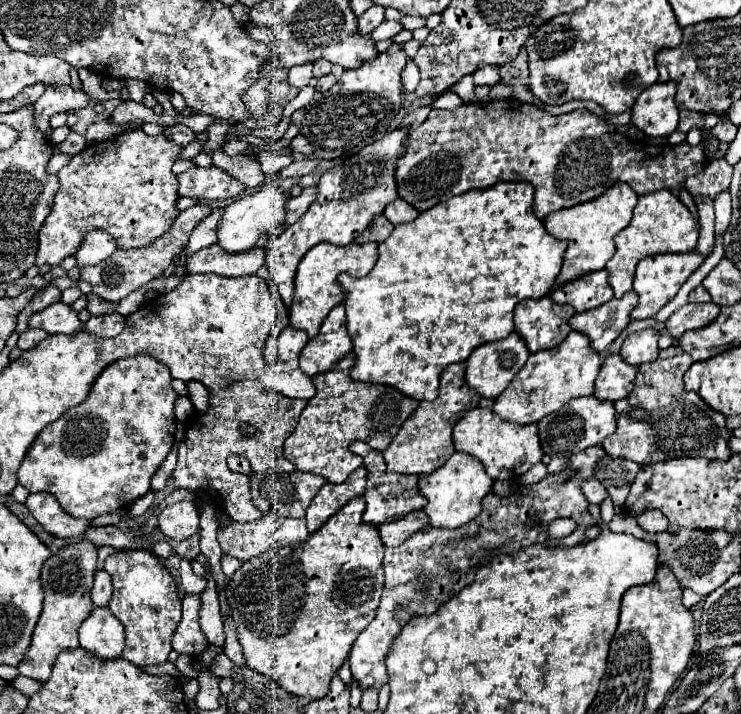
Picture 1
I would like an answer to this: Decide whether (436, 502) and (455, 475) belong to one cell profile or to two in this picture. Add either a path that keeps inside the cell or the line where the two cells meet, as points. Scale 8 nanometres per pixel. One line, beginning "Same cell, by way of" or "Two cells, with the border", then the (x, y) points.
Same cell, by way of (451, 491)

